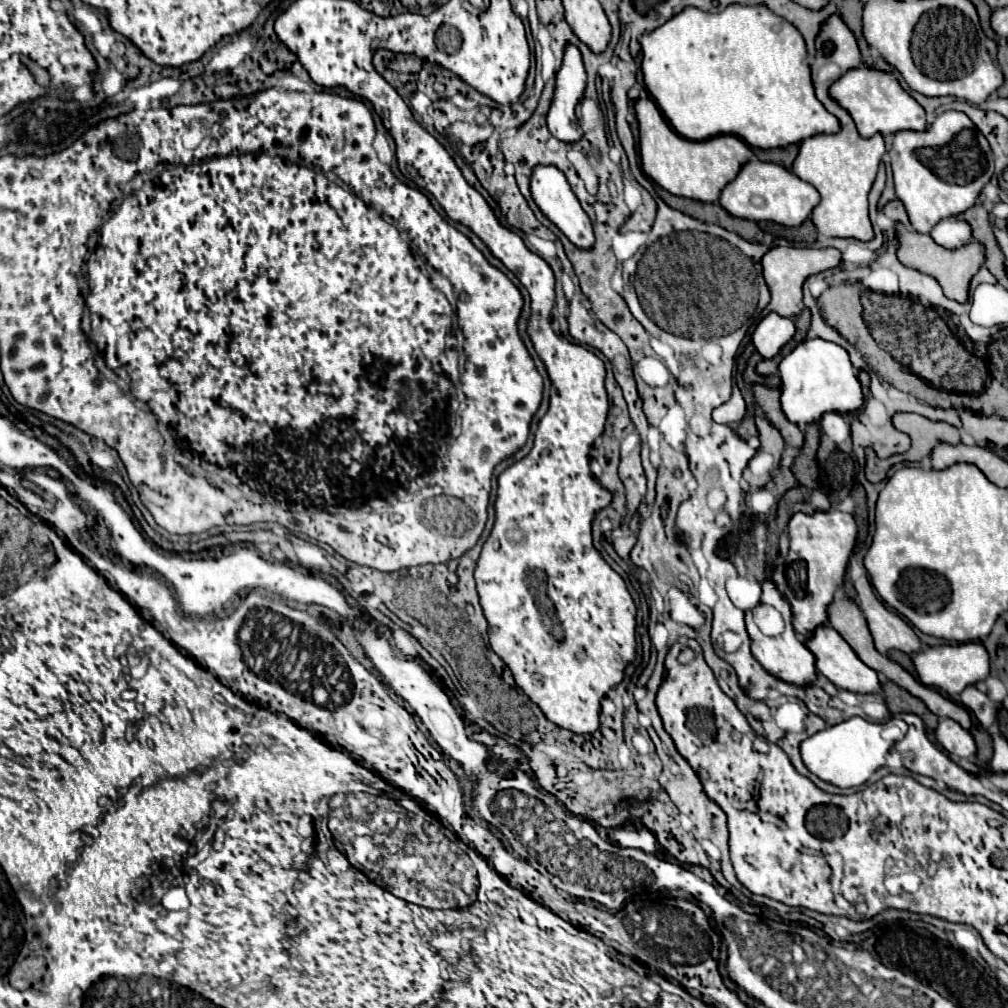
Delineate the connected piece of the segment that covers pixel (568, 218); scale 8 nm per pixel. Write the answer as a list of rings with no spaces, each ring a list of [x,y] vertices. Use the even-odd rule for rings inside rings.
[[[543,165],[535,167],[535,169],[533,169],[533,177],[531,177],[531,195],[533,195],[535,203],[537,203],[537,207],[543,211],[543,215],[545,215],[551,223],[555,223],[555,225],[559,227],[559,231],[561,231],[575,247],[587,249],[587,251],[593,249],[593,245],[595,245],[593,225],[591,225],[591,221],[589,221],[587,213],[581,209],[581,205],[579,205],[575,193],[571,191],[571,187],[569,187],[565,175],[563,175],[559,169],[555,169],[555,167],[543,167]]]

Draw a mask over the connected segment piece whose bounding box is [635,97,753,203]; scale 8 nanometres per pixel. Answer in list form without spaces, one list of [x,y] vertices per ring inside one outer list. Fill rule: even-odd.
[[[649,97],[635,103],[639,121],[639,155],[643,171],[665,191],[705,203],[717,203],[721,189],[737,177],[741,167],[753,157],[751,147],[735,135],[717,135],[705,141],[691,141],[675,133]]]

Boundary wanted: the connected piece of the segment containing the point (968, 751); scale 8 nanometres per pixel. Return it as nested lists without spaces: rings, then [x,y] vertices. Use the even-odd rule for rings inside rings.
[[[941,719],[939,721],[939,727],[935,731],[935,737],[937,737],[939,745],[947,753],[953,753],[957,757],[971,757],[977,751],[977,745],[975,745],[973,735],[969,731],[965,731],[953,719]]]

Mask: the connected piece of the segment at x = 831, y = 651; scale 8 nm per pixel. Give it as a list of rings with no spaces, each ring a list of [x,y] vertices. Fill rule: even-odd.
[[[829,625],[817,627],[813,637],[807,639],[807,647],[817,659],[817,671],[821,675],[825,675],[831,683],[835,683],[839,689],[847,689],[853,693],[877,693],[881,689],[881,681],[879,681],[877,671],[867,667],[857,657],[857,653],[849,647],[849,643],[833,627],[829,627]]]

